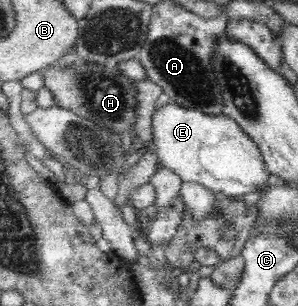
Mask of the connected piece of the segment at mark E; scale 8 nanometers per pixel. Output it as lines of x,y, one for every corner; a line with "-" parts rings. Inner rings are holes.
174,102
157,109
152,119
152,137
159,162
177,172
183,182
200,184
214,194
225,194
231,199
241,200
248,194
260,192
260,189
266,186
271,172
263,159
262,151
250,135
242,130
236,119
224,113
206,114
198,110
190,110

